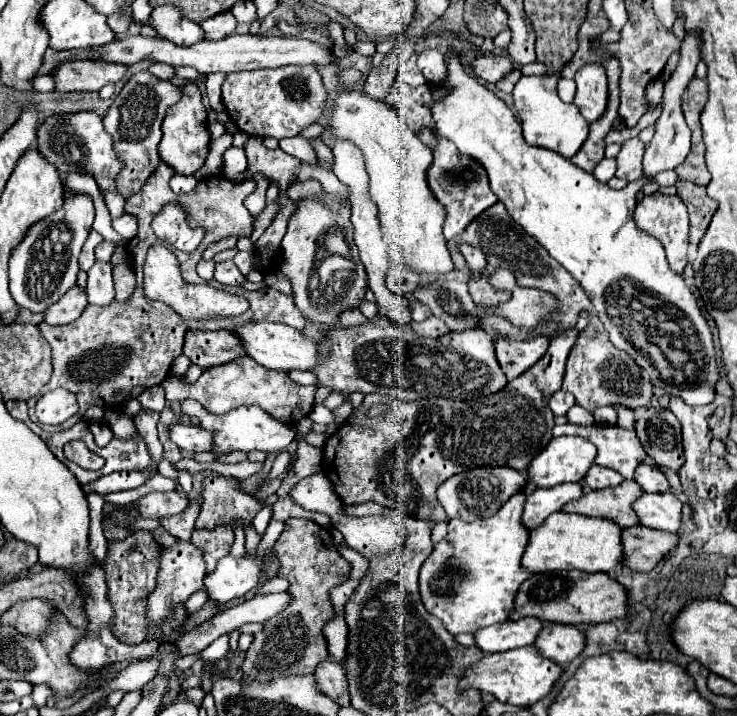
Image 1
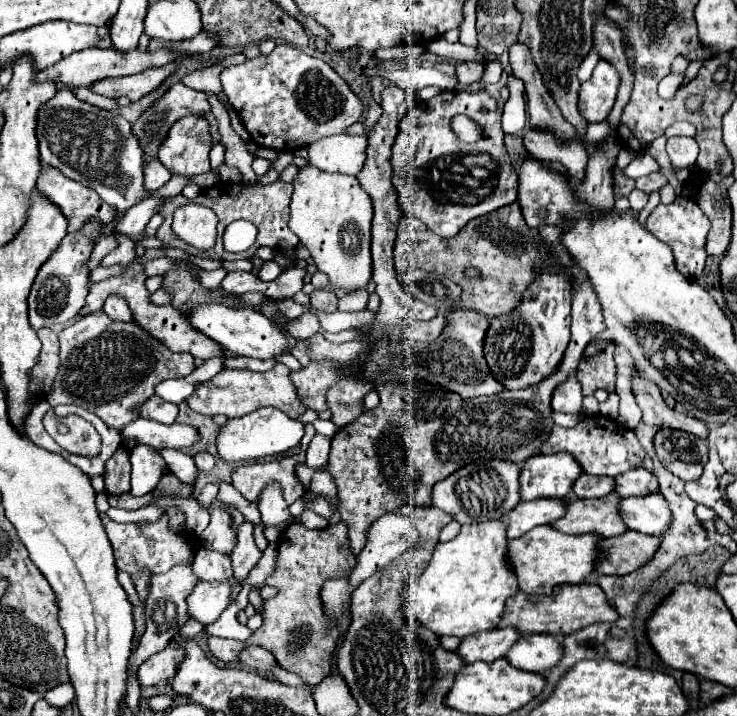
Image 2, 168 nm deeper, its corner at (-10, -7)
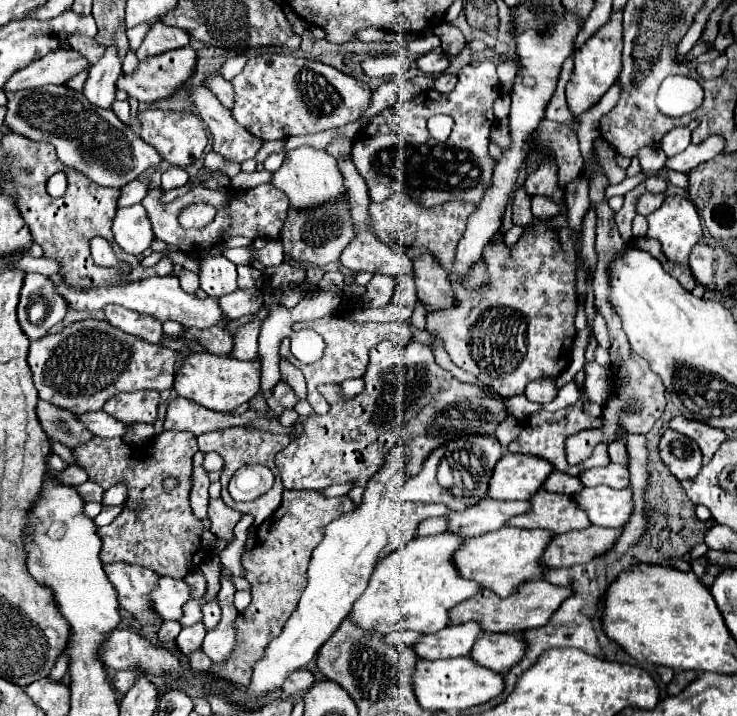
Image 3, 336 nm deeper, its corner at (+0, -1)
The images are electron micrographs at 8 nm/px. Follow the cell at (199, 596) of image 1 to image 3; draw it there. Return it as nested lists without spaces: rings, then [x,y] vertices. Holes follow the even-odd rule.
[[[164,621],[164,623],[160,625],[160,629],[158,629],[158,639],[160,639],[160,643],[166,643],[166,641],[176,639],[178,633],[180,633],[180,629],[182,629],[182,625],[180,625],[178,621]]]

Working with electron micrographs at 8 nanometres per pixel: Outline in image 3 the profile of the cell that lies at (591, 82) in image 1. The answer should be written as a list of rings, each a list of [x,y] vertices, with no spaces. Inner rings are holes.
[[[614,13],[610,21],[598,29],[582,49],[576,51],[576,65],[572,79],[566,85],[566,101],[572,111],[572,115],[580,117],[584,111],[588,111],[592,105],[600,101],[600,97],[612,87],[612,83],[618,79],[622,69],[622,13]]]

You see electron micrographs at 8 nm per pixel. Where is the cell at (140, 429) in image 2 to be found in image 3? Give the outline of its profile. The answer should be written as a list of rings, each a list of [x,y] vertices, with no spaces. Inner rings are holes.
[[[102,411],[84,413],[80,415],[80,421],[98,437],[124,437],[128,433],[128,423],[114,421],[114,417]]]

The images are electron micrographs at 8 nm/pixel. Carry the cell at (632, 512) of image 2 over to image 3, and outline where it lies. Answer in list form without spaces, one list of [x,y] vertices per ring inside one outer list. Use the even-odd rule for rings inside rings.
[[[606,485],[584,489],[574,495],[576,503],[588,513],[592,525],[624,527],[632,517],[632,489],[610,489]]]

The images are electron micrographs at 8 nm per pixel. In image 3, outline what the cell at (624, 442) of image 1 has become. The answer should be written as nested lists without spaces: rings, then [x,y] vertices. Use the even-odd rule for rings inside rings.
[[[572,405],[572,407],[566,407],[562,411],[556,411],[556,413],[536,413],[530,417],[530,423],[528,419],[522,423],[522,433],[520,437],[508,445],[508,451],[510,453],[530,453],[530,455],[538,455],[538,457],[544,457],[548,459],[554,469],[562,471],[562,473],[568,473],[568,475],[578,475],[582,473],[584,469],[592,469],[592,467],[604,467],[610,463],[610,455],[608,455],[608,443],[600,443],[596,445],[596,451],[592,451],[590,459],[586,459],[584,463],[578,463],[578,465],[568,465],[566,461],[566,437],[578,433],[584,429],[594,429],[594,427],[600,427],[600,423],[592,417],[592,415],[586,415],[586,409],[584,407],[578,407],[578,405]]]

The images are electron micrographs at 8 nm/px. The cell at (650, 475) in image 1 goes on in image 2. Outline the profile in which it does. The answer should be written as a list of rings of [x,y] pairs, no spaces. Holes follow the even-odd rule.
[[[642,467],[614,477],[614,493],[618,493],[620,497],[650,495],[650,493],[656,493],[656,491],[658,491],[656,477]]]

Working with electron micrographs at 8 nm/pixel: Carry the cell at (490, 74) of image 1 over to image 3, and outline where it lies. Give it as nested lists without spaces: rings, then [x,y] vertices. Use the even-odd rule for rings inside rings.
[[[426,53],[422,55],[418,61],[418,67],[422,73],[428,73],[428,75],[440,75],[442,71],[446,71],[450,67],[450,57],[446,53]]]

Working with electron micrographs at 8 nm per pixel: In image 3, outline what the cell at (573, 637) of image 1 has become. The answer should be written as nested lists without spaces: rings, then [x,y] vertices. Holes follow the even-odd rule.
[[[484,633],[474,645],[470,657],[498,673],[506,673],[506,669],[518,665],[526,655],[526,643],[520,635],[512,633]]]

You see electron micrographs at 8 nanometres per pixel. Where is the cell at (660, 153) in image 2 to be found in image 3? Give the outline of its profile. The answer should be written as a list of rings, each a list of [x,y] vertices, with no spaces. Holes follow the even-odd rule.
[[[666,169],[666,171],[664,171],[664,175],[666,175],[666,179],[668,179],[670,183],[674,183],[674,185],[678,185],[678,187],[682,187],[682,189],[686,189],[686,187],[688,187],[687,173]]]

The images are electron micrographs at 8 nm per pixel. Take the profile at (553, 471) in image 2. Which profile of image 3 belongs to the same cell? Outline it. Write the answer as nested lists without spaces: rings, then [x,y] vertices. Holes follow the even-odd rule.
[[[504,453],[490,479],[488,497],[508,501],[530,499],[542,489],[546,477],[552,471],[554,467],[548,461],[542,461],[542,457]]]

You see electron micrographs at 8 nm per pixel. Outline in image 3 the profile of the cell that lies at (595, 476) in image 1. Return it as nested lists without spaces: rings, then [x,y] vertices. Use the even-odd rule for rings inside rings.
[[[552,471],[550,477],[546,479],[544,483],[544,489],[546,491],[552,491],[552,493],[566,493],[566,495],[574,495],[574,493],[580,493],[584,489],[582,481],[578,481],[578,477],[570,477],[566,473],[558,473],[558,471]]]

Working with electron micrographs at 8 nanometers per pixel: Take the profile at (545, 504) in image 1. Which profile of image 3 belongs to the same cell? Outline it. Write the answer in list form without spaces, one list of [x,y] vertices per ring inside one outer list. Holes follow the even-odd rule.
[[[482,499],[462,513],[448,513],[448,531],[464,537],[476,537],[508,525],[510,517],[522,515],[530,509],[530,501],[494,501]]]

